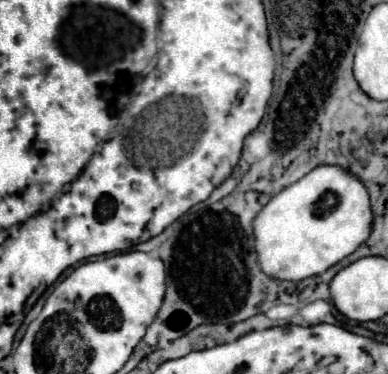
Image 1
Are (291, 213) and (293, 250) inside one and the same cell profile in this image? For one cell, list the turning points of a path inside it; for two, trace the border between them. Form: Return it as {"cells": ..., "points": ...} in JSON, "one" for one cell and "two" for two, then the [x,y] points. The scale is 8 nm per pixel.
{"cells":"one","points":[[297,232]]}

